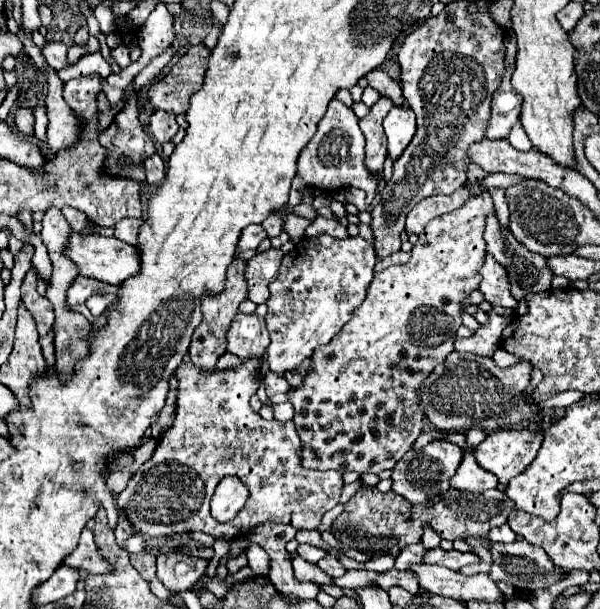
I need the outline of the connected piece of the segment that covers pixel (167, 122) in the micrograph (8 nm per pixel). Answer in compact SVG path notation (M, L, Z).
M157 110L157 112L153 112L153 116L151 116L149 130L151 130L153 138L155 138L157 142L163 144L163 142L169 142L169 140L177 134L179 124L175 122L175 114L169 114L169 112L161 112L161 110Z

